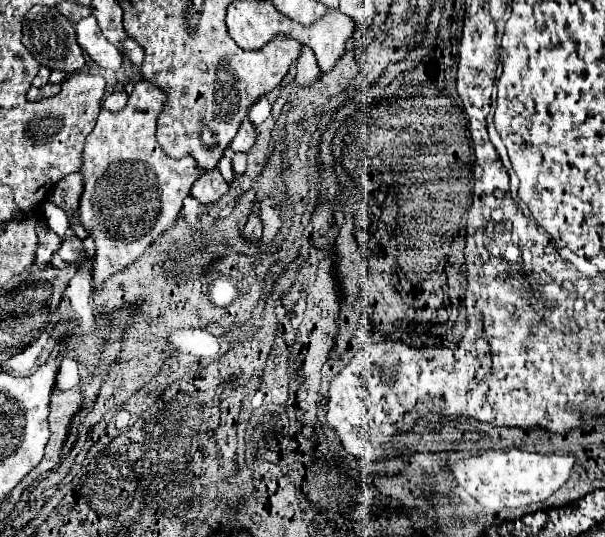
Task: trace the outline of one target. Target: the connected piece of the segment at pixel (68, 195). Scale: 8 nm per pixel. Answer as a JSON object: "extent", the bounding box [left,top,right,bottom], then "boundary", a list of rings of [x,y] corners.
{"extent":[49,172,93,256],"boundary":[[[73,172],[73,174],[67,174],[63,180],[57,182],[57,186],[51,190],[49,194],[49,200],[55,202],[69,218],[69,224],[71,228],[75,230],[75,236],[77,238],[85,238],[83,240],[83,248],[89,256],[93,256],[93,238],[87,238],[89,234],[83,230],[79,218],[77,218],[77,202],[79,202],[79,196],[81,196],[81,174]]]}

